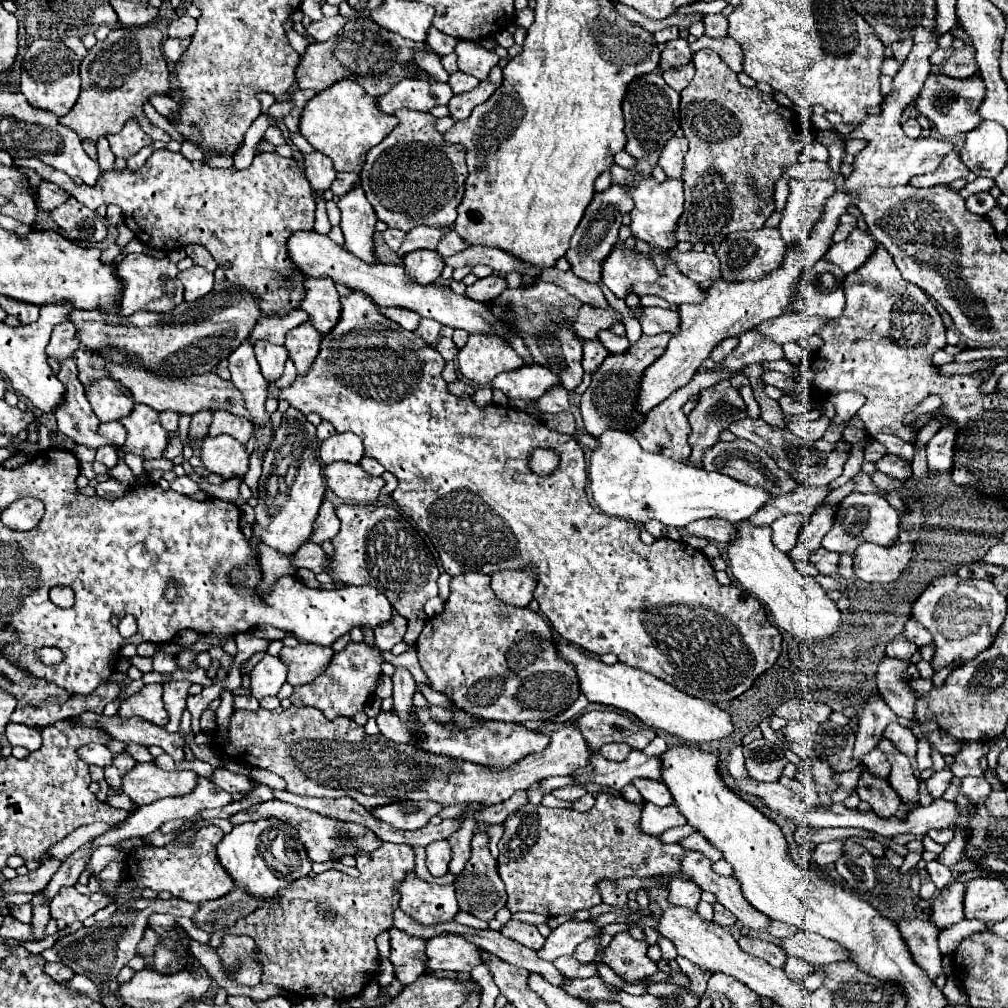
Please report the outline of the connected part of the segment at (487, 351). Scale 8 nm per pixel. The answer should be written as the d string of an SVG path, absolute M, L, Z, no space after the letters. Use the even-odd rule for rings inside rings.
M470 335L458 353L458 371L478 385L488 385L496 375L520 367L516 351L492 335Z

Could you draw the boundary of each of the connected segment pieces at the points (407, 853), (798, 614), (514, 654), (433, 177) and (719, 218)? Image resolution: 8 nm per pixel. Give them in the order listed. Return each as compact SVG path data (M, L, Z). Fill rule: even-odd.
M384 843L374 853L358 853L355 857L360 872L358 877L350 877L342 871L328 869L316 877L302 877L292 883L292 887L284 889L280 897L280 907L268 915L268 911L256 909L246 919L236 921L232 927L216 931L210 936L212 948L220 946L226 934L248 935L256 943L256 961L262 965L262 983L272 983L276 987L284 987L290 993L300 997L310 995L326 995L336 1001L360 995L362 989L372 981L378 971L378 949L374 939L378 933L392 929L392 913L398 909L398 891L394 883L404 879L404 875L414 869L414 851L410 845L394 845Z
M750 521L736 525L736 539L726 545L726 561L730 575L746 589L752 591L772 613L776 627L788 631L794 639L814 641L840 631L840 609L816 583L816 579L798 573L794 563L772 545L770 527L756 527Z
M468 571L452 577L446 613L436 621L426 621L416 641L416 649L422 669L428 673L430 687L448 695L452 703L464 707L470 715L482 719L514 723L546 719L568 709L580 695L576 671L554 653L556 647L546 621L528 607L512 607L496 599L490 589L490 577L484 573Z
M400 109L394 113L398 117L396 129L376 147L372 147L366 155L364 169L360 173L360 183L366 191L370 205L378 221L384 221L388 227L410 231L418 225L428 227L450 227L456 221L456 207L464 195L464 181L466 181L466 155L464 147L444 143L442 135L434 129L436 117L422 111L408 111Z
M702 49L702 51L698 51L696 55L694 55L694 65L696 65L696 75L694 75L694 79L690 81L690 85L686 87L686 89L682 89L682 101L680 101L680 127L682 127L682 131L684 131L684 135L686 135L686 139L688 139L688 143L690 143L690 149L688 149L688 153L686 153L686 159L684 159L684 195L686 195L686 205L684 205L684 215L680 217L680 223L678 223L678 229L676 229L676 239L678 241L690 241L690 243L720 243L726 235L730 235L730 233L734 233L734 231L752 231L752 229L760 229L760 227L764 227L764 221L774 213L774 195L772 195L772 191L774 191L774 183L782 177L782 173L784 173L784 169L786 167L790 167L790 165L794 165L796 161L798 161L798 155L800 155L800 151L802 149L806 149L806 145L810 143L810 135L808 133L816 133L816 127L810 123L810 121L806 121L806 119L802 119L800 115L796 115L794 117L794 113L788 109L788 107L784 107L784 105L778 105L776 101L774 101L774 97L772 95L766 95L766 93L760 93L756 87L744 87L744 85L740 85L738 83L738 79L736 79L736 73L720 59L720 55L716 53L716 51L712 51L712 49ZM748 177L752 177L756 183L758 183L758 191L756 189L750 189L748 185L746 185L746 179Z

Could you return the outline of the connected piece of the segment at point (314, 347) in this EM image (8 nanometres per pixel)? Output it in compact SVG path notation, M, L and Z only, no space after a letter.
M308 321L288 331L284 347L288 349L288 355L294 361L298 375L306 375L310 371L314 359L318 357L320 341L322 341L320 333L316 333L312 323Z

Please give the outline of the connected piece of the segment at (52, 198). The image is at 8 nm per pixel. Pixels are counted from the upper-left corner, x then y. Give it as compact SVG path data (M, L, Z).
M42 181L42 183L40 183L40 189L38 189L36 195L34 195L34 199L36 199L36 205L38 205L40 209L52 211L52 209L56 209L58 205L66 203L66 201L70 199L70 193L66 193L64 189L60 189L58 185L54 185L54 183L50 183L50 181Z

